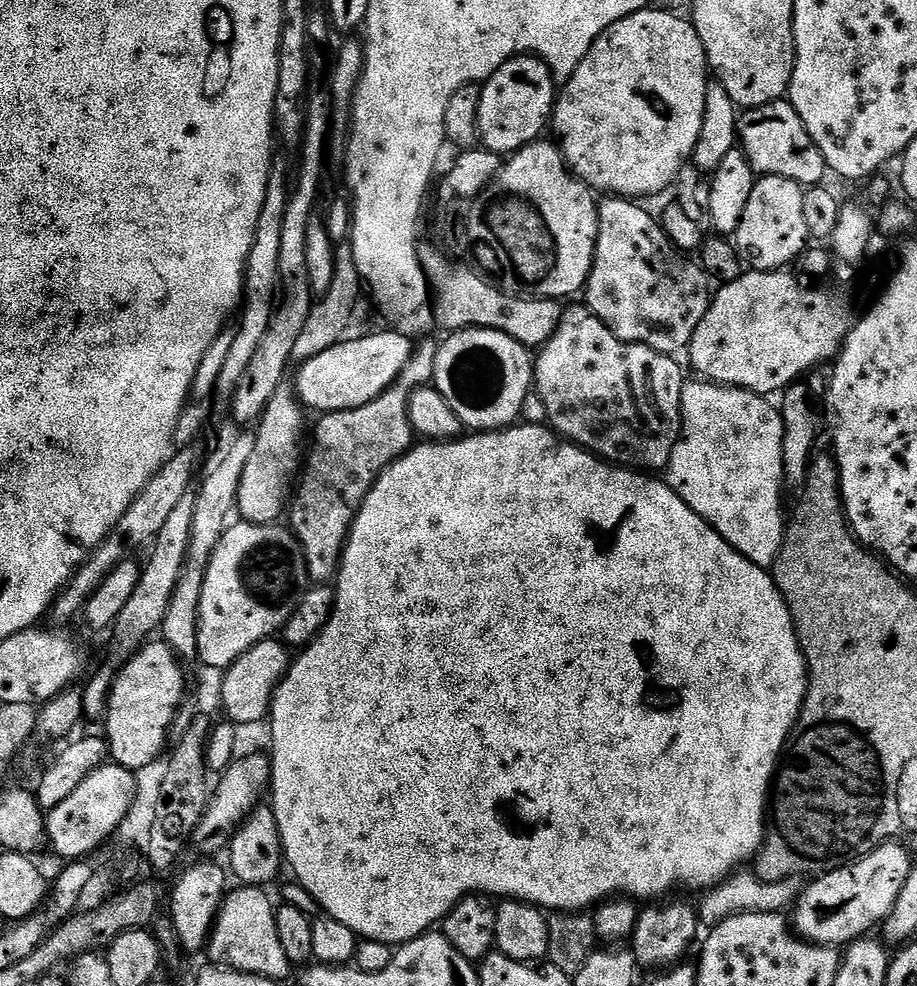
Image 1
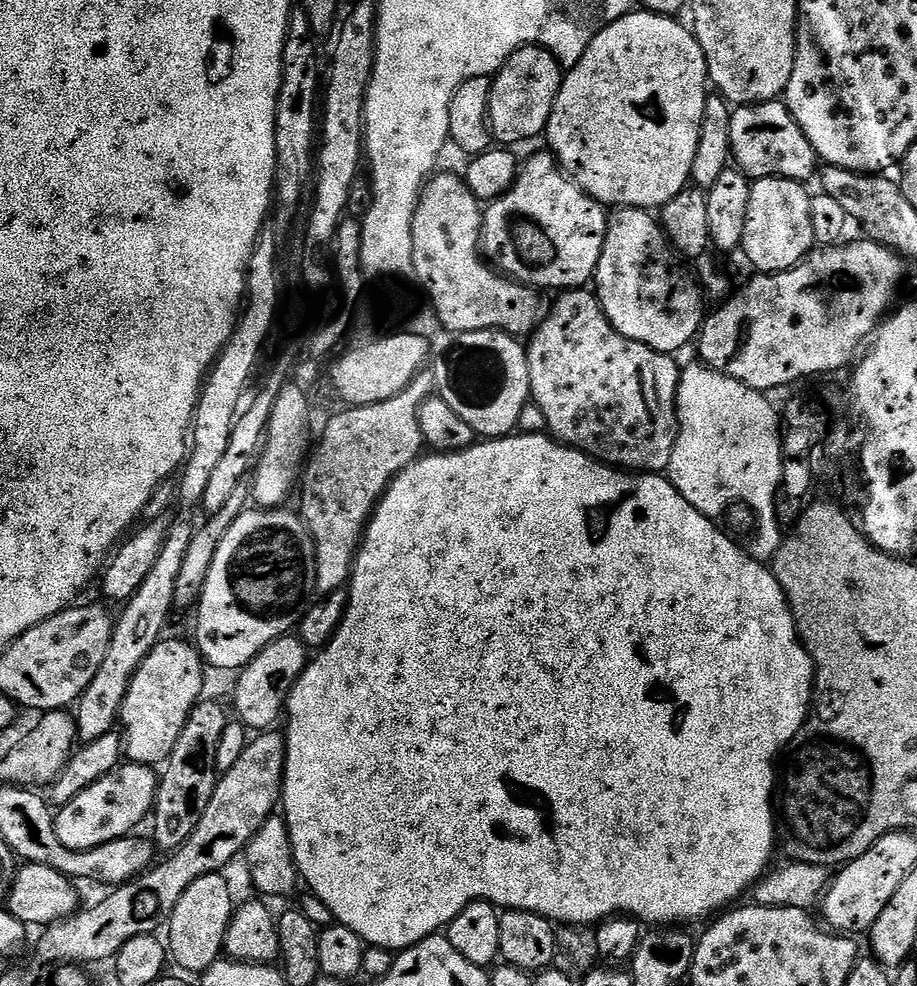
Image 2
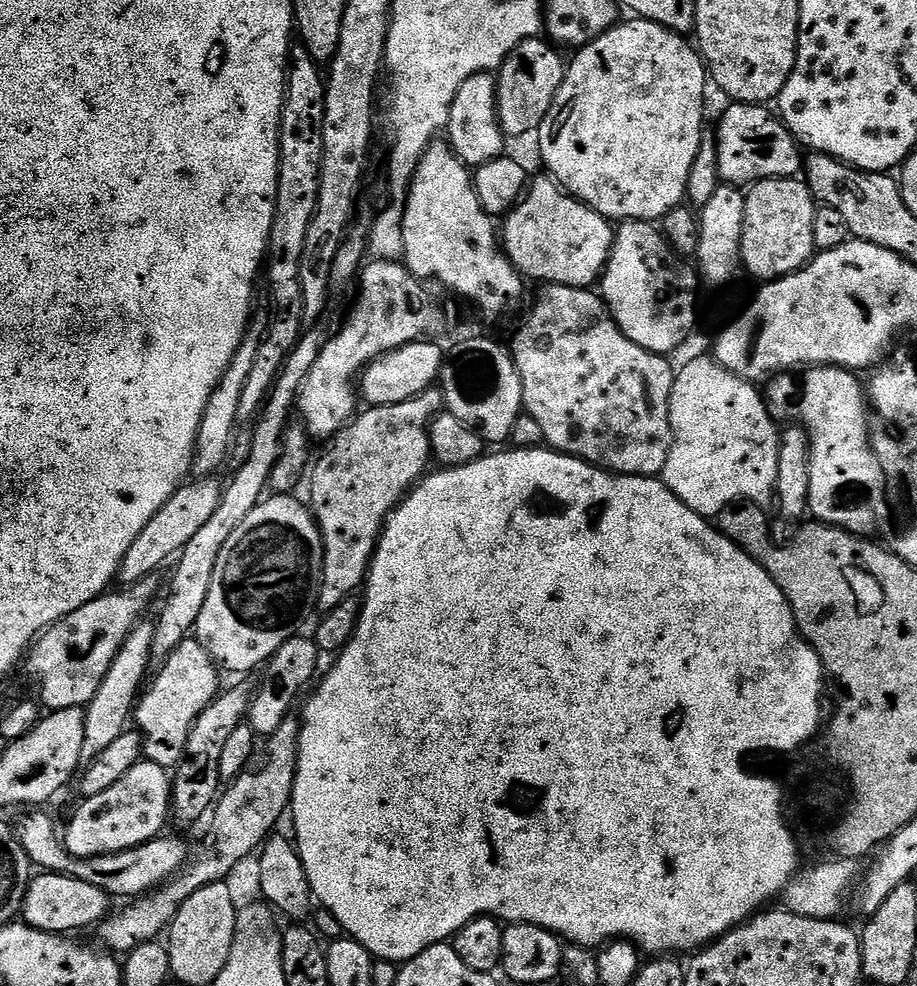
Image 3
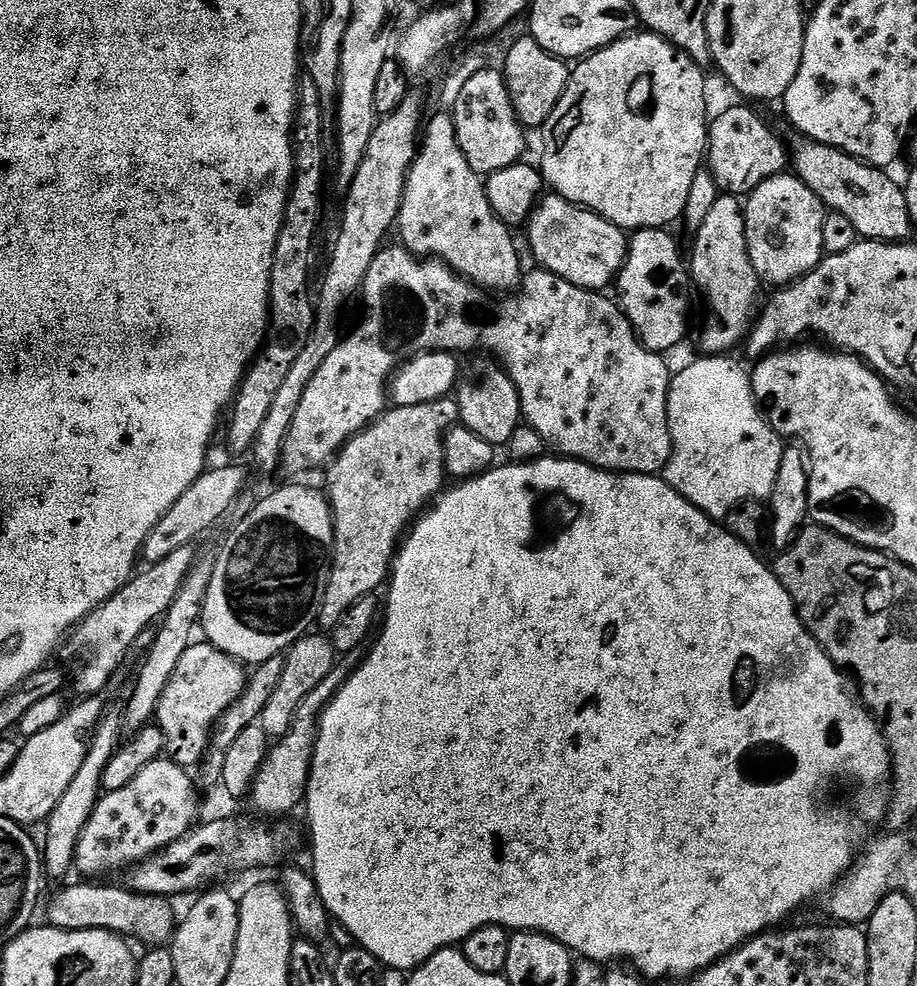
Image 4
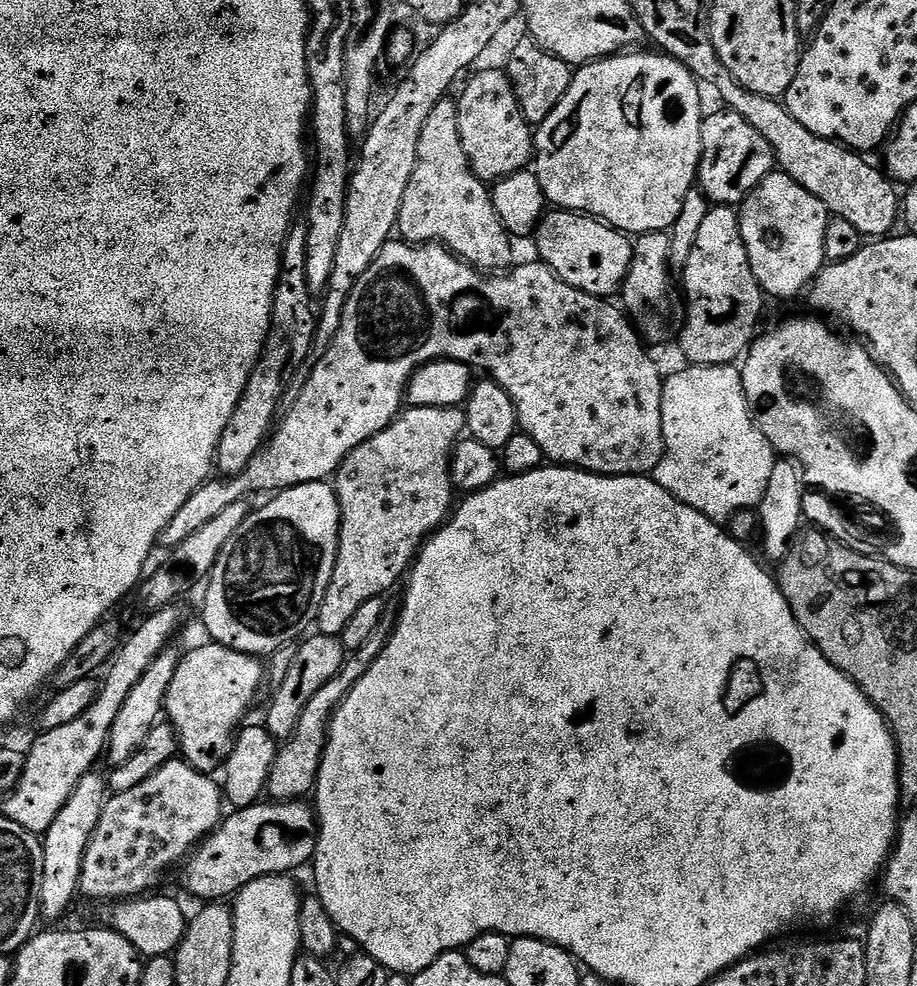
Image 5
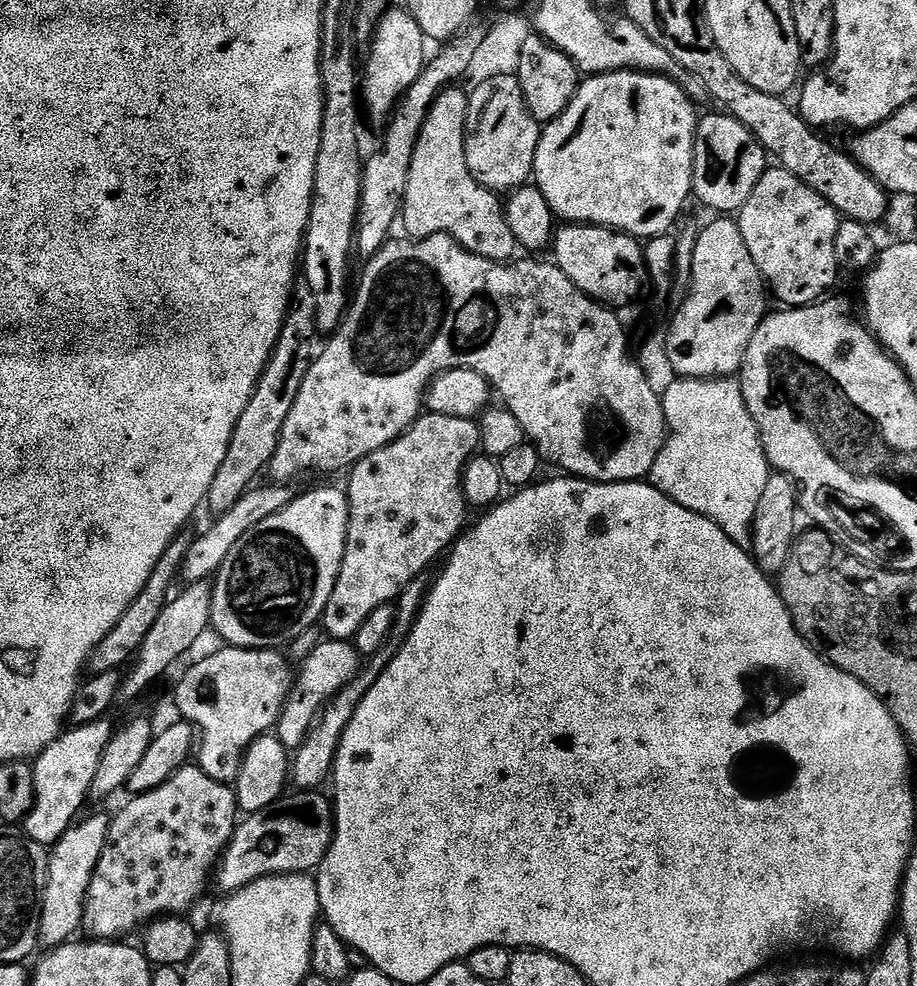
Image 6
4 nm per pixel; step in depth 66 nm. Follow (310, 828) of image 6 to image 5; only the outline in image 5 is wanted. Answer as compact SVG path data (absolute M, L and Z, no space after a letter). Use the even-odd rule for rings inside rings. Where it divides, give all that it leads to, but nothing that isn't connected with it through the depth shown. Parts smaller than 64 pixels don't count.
M257 802L251 804L249 808L241 808L233 811L233 816L225 815L221 819L219 828L215 832L211 832L205 840L201 840L195 848L192 849L190 855L187 857L188 860L184 864L184 888L192 896L197 896L200 902L224 902L229 898L235 897L236 893L240 889L245 888L251 880L257 880L263 876L279 876L281 874L292 874L295 873L295 868L300 868L304 863L311 861L316 855L316 833L318 831L318 821L316 819L316 813L311 807L308 808L304 802Z

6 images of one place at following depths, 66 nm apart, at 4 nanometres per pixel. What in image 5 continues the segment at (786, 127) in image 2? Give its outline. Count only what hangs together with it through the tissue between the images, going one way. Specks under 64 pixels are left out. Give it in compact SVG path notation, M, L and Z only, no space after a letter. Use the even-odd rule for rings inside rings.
M727 110L719 111L704 118L698 184L713 205L739 206L776 168L776 154L770 142L746 118Z

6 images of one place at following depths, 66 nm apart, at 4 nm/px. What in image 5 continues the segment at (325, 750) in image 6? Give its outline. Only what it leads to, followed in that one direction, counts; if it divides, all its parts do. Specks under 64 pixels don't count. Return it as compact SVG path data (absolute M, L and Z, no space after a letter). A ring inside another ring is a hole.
M397 603L385 605L382 617L379 619L378 624L374 626L369 637L366 638L366 642L362 644L359 650L351 653L345 659L342 670L326 686L322 686L321 690L318 690L303 708L295 733L291 739L285 741L279 747L274 766L271 767L266 789L271 799L278 802L294 802L303 799L304 795L307 793L309 795L315 789L332 716L346 694L357 684L358 679L362 678L363 674L366 674L366 670L377 660L378 654L382 652L386 642L393 636L394 630L397 628L398 616L399 605Z

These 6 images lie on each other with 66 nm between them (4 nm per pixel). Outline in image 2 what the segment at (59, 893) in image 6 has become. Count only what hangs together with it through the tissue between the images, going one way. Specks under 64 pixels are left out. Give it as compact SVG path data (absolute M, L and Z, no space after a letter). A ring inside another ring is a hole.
M180 516L176 520L176 524L174 520L174 523L168 529L168 537L162 546L162 554L158 554L158 562L154 562L146 582L142 582L142 586L138 586L134 598L130 598L127 604L123 605L121 612L124 613L115 617L112 637L110 638L110 650L106 650L106 658L102 658L102 666L98 670L98 674L94 674L94 682L90 682L90 686L86 686L86 690L80 696L74 708L76 735L84 744L89 744L106 734L110 734L117 727L122 702L126 698L126 690L130 686L138 666L142 666L142 662L148 657L150 650L154 650L154 646L159 644L165 635L164 627L167 626L168 619L171 618L172 612L174 613L176 608L174 586L178 582L178 573L182 571L182 561L186 559L186 550L192 541L193 531L194 523L192 524L190 517Z

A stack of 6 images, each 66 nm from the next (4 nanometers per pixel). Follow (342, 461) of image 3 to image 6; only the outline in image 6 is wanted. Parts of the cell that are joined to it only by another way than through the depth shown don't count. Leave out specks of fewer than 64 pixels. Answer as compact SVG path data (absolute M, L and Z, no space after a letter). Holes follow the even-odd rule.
M428 412L412 423L396 440L366 454L347 473L348 533L340 573L330 602L326 602L322 628L331 639L351 641L357 630L378 606L392 604L408 583L429 571L436 559L457 539L466 526L464 515L470 512L465 503L461 478L468 461L480 448L480 430L475 419Z

